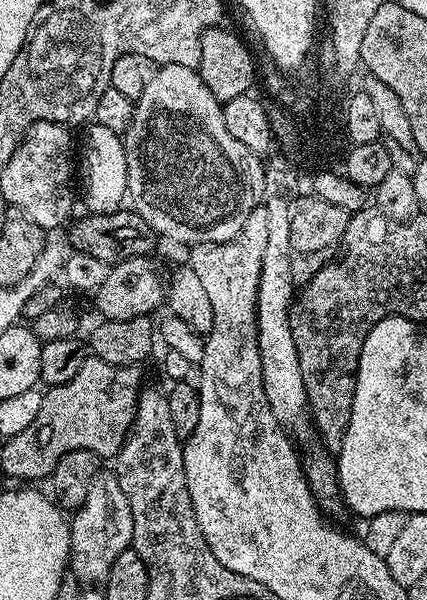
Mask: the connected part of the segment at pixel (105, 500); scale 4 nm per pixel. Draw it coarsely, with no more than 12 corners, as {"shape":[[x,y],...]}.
{"shape":[[116,473],[95,476],[69,522],[68,569],[101,584],[133,545]]}

